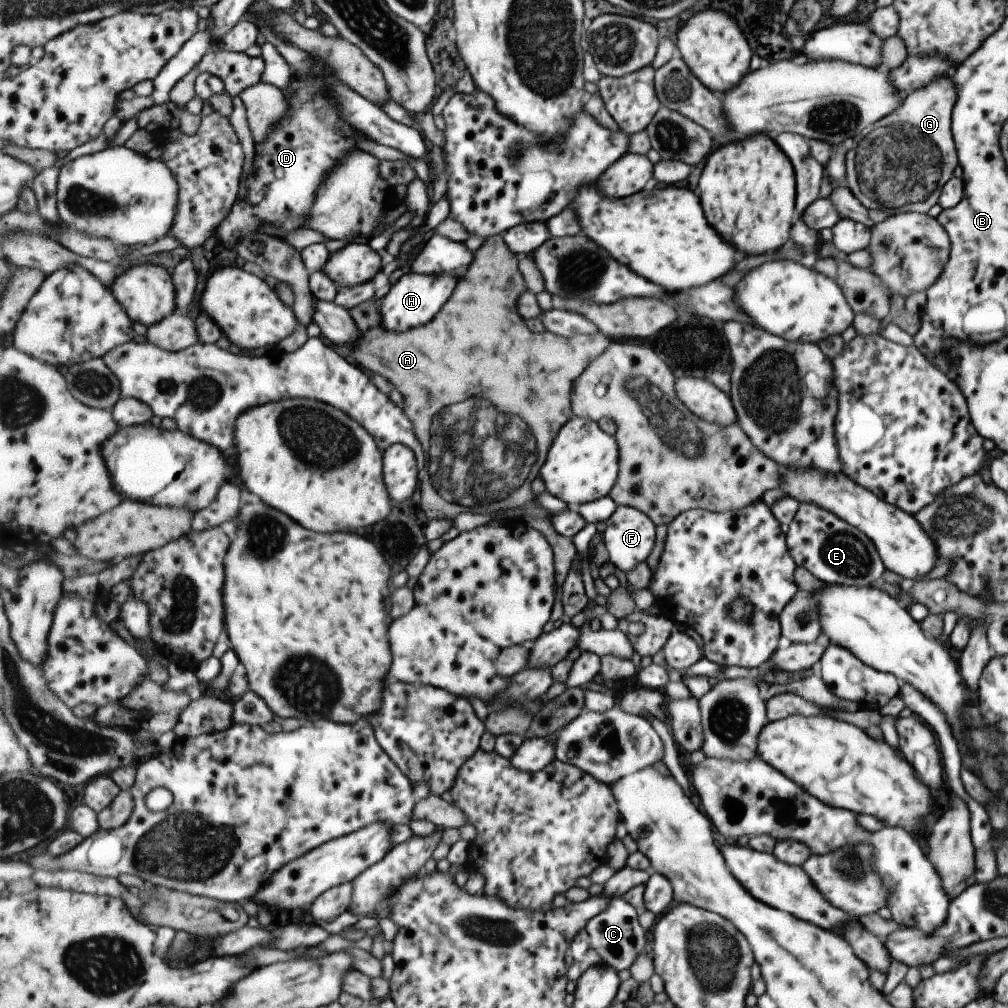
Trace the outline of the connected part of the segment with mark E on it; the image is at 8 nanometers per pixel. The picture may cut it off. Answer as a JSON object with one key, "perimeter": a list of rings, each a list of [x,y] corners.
{"perimeter":[[[798,503],[797,512],[788,524],[786,534],[787,548],[795,564],[808,570],[817,580],[826,584],[856,586],[857,588],[871,587],[871,584],[885,572],[880,556],[874,544],[859,529],[849,526],[839,520],[833,513],[823,510],[811,503]]]}

